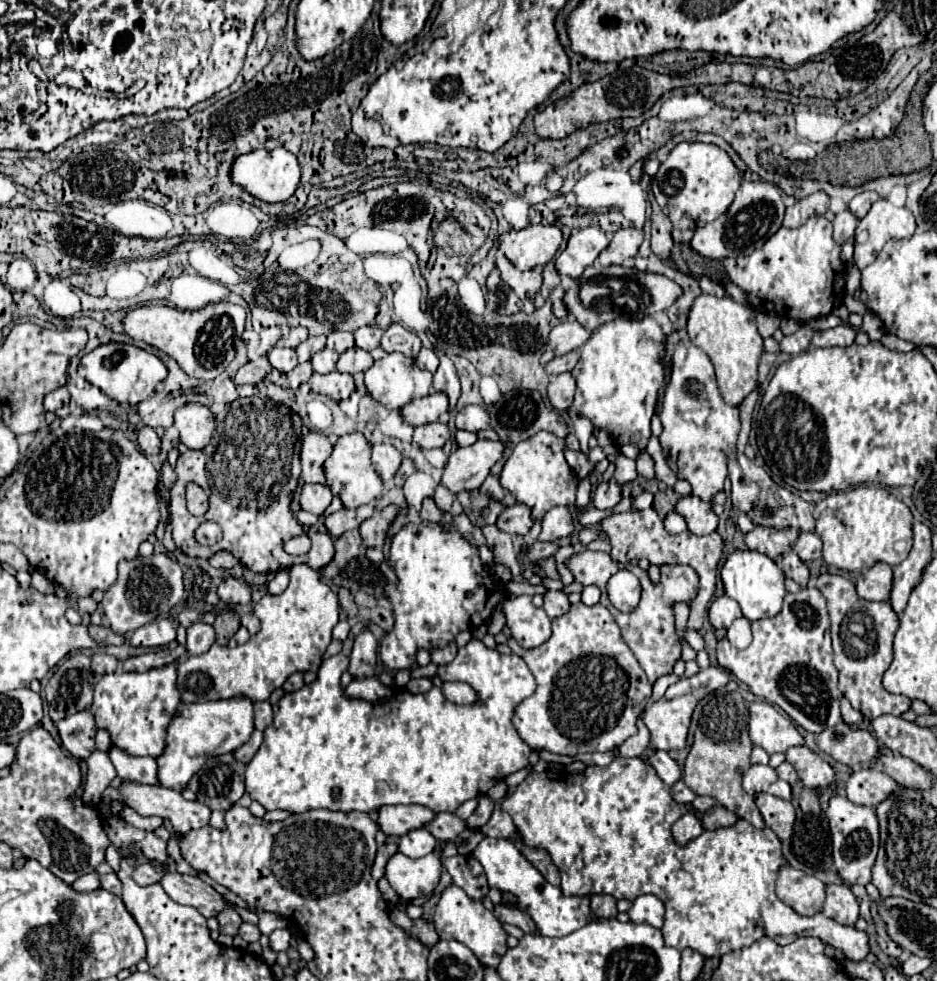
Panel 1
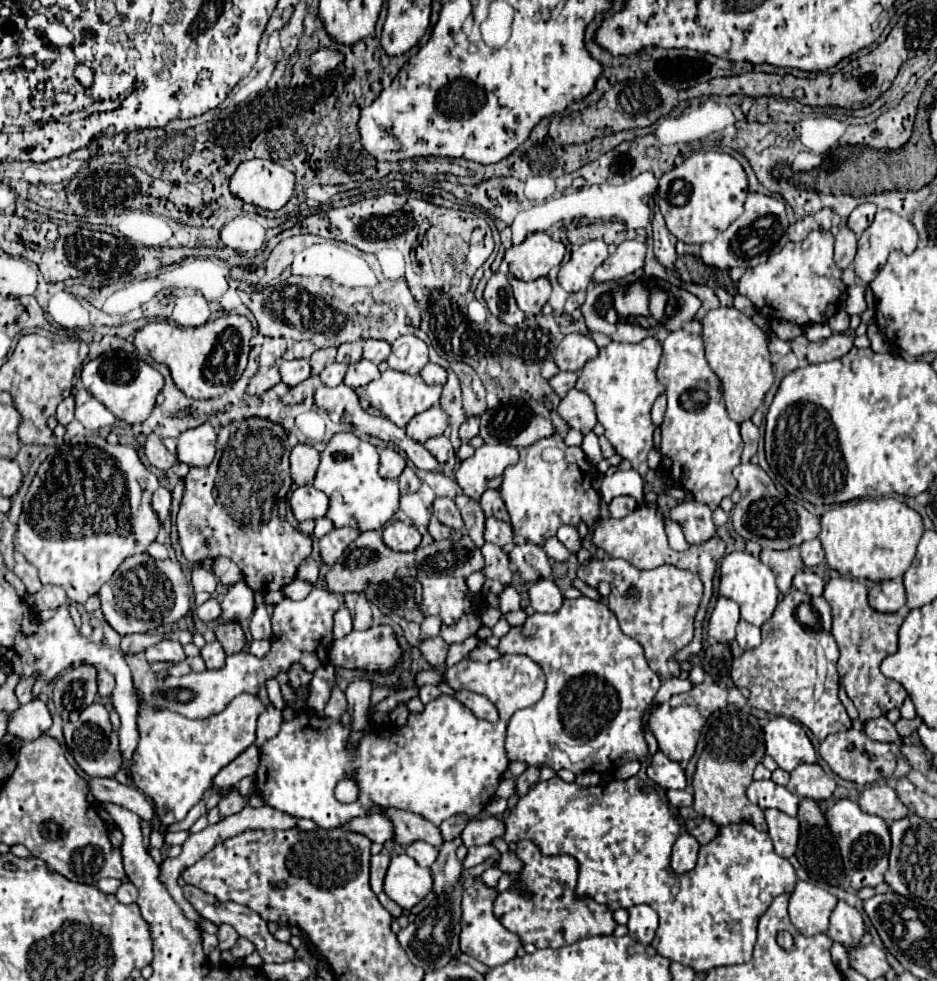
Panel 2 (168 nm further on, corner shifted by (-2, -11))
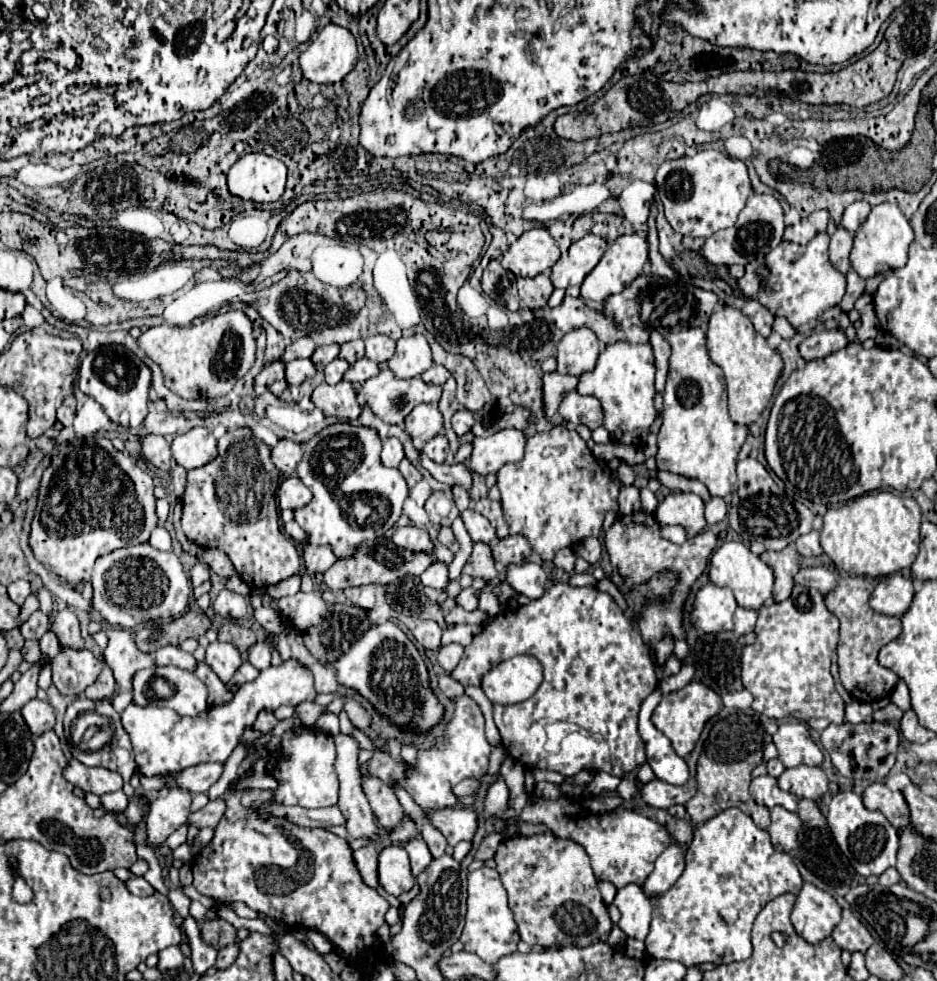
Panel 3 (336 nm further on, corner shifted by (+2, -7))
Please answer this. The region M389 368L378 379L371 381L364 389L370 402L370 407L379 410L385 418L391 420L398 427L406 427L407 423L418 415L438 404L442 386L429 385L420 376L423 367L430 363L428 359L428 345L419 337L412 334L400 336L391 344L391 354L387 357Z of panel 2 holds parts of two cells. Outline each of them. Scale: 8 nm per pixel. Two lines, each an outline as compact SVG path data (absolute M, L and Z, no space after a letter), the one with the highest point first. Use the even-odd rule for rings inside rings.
M412 334L400 336L391 344L391 354L386 361L391 369L409 375L418 375L423 367L430 363L428 345Z
M391 368L381 373L378 379L371 381L364 389L371 404L370 407L379 410L385 418L402 428L406 427L412 417L438 404L442 393L442 386L425 383L420 374L409 375Z

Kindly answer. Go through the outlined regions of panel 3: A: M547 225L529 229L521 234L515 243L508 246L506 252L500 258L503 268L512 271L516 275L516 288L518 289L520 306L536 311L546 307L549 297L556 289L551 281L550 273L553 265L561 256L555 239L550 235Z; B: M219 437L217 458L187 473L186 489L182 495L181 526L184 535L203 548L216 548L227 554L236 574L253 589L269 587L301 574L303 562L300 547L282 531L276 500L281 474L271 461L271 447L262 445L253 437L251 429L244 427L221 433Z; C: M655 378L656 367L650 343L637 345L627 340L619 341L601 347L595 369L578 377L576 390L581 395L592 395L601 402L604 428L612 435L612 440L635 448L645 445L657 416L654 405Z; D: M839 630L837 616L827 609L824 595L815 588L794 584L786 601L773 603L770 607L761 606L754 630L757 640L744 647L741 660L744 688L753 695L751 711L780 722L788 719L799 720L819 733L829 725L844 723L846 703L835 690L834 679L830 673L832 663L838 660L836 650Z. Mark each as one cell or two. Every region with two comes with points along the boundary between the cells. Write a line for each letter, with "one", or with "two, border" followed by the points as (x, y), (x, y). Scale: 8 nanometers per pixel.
A: two, border (548, 272), (543, 271), (534, 276), (519, 276), (516, 278)
B: one
C: one
D: one

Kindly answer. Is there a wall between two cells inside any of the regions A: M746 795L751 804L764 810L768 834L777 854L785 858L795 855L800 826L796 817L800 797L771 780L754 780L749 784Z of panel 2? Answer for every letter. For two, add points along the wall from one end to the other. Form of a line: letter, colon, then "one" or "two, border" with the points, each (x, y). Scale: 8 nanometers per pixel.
A: two, border (764, 810), (767, 808), (777, 808), (795, 816)

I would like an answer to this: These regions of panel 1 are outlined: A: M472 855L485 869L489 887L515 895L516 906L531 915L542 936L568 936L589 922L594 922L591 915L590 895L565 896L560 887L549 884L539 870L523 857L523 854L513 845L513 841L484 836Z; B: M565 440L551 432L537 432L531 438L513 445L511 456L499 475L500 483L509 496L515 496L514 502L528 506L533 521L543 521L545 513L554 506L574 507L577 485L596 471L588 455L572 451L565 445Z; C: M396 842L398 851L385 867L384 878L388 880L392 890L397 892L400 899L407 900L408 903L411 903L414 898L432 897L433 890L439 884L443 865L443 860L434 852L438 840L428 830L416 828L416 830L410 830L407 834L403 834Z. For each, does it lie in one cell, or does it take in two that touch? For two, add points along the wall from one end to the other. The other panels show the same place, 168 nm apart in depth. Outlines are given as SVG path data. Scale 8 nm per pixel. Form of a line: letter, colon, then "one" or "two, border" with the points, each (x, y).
A: one
B: two, border (565, 446), (562, 449), (564, 459), (579, 480)
C: two, border (398, 851), (401, 851), (408, 857), (420, 857), (426, 853), (433, 852)

